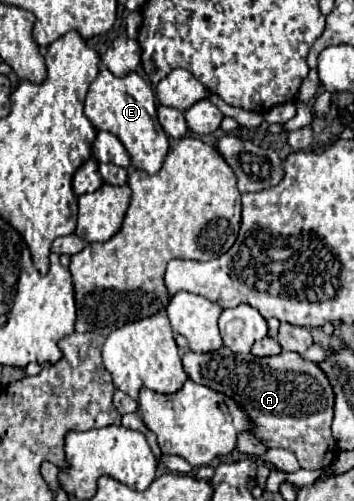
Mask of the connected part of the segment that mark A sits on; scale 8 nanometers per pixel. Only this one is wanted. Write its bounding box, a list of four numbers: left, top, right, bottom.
[182,347,336,469]

